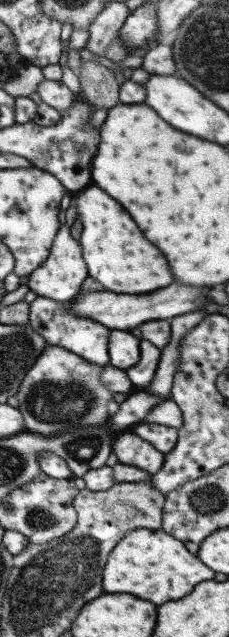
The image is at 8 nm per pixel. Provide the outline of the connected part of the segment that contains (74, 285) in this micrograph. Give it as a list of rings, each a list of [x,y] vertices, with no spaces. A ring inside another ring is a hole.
[[[62,221],[57,235],[55,236],[52,248],[48,258],[35,271],[29,275],[30,290],[38,296],[67,301],[78,294],[81,283],[87,277],[87,265],[83,261],[83,250],[78,239],[75,239],[71,233],[70,227]]]

